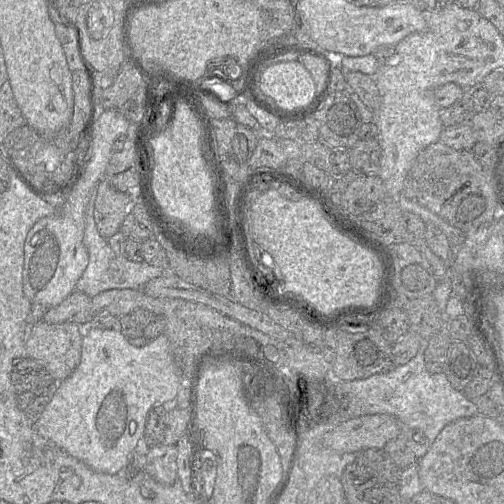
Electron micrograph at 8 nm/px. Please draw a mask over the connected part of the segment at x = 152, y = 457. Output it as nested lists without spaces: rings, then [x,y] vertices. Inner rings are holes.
[[[176,445],[151,446],[146,455],[144,471],[157,482],[172,485],[177,479],[177,454]]]

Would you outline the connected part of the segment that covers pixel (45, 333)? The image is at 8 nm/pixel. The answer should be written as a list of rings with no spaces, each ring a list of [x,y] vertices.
[[[41,320],[28,328],[26,355],[41,363],[59,382],[67,378],[79,364],[82,340],[83,327],[74,322],[50,324]]]

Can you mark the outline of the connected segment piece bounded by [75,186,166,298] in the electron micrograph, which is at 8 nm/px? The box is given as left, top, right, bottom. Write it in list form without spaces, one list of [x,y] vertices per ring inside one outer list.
[[[96,186],[85,209],[85,230],[83,243],[87,249],[89,260],[86,269],[76,283],[75,289],[93,297],[98,293],[111,289],[142,289],[153,278],[161,276],[166,270],[150,265],[145,261],[135,262],[126,256],[117,255],[103,238],[94,220],[94,204],[96,200]]]

